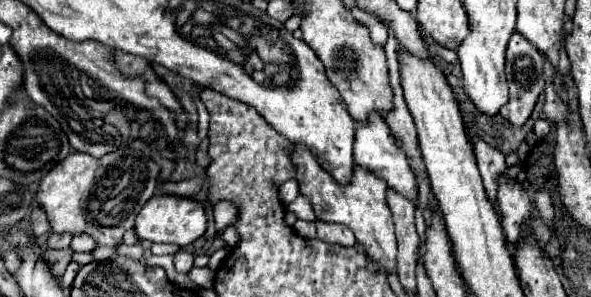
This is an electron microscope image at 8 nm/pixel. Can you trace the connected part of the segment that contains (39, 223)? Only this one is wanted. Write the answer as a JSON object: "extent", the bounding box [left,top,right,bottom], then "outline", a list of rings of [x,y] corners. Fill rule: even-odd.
{"extent":[30,207,50,237],"outline":[[[42,207],[32,211],[32,215],[30,215],[30,231],[34,231],[36,237],[40,237],[40,233],[50,233],[50,223],[48,223],[48,217],[46,217]]]}

